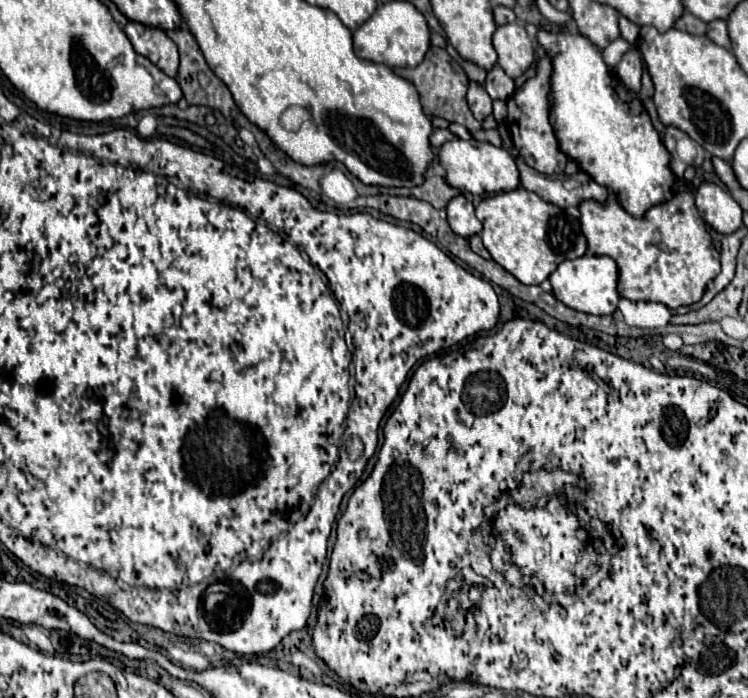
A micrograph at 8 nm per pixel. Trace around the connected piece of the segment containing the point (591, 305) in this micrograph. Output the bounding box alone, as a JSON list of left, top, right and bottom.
[550,256,620,316]

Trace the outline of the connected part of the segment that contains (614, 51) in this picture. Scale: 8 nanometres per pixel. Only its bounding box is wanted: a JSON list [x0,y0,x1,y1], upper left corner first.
[604,38,630,68]

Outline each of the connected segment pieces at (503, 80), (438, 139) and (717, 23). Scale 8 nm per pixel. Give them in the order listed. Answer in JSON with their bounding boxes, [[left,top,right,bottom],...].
[[486,66,514,100],[430,130,458,148],[708,20,732,50]]

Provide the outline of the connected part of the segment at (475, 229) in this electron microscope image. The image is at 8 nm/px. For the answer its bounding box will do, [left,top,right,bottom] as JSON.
[446,194,482,238]

